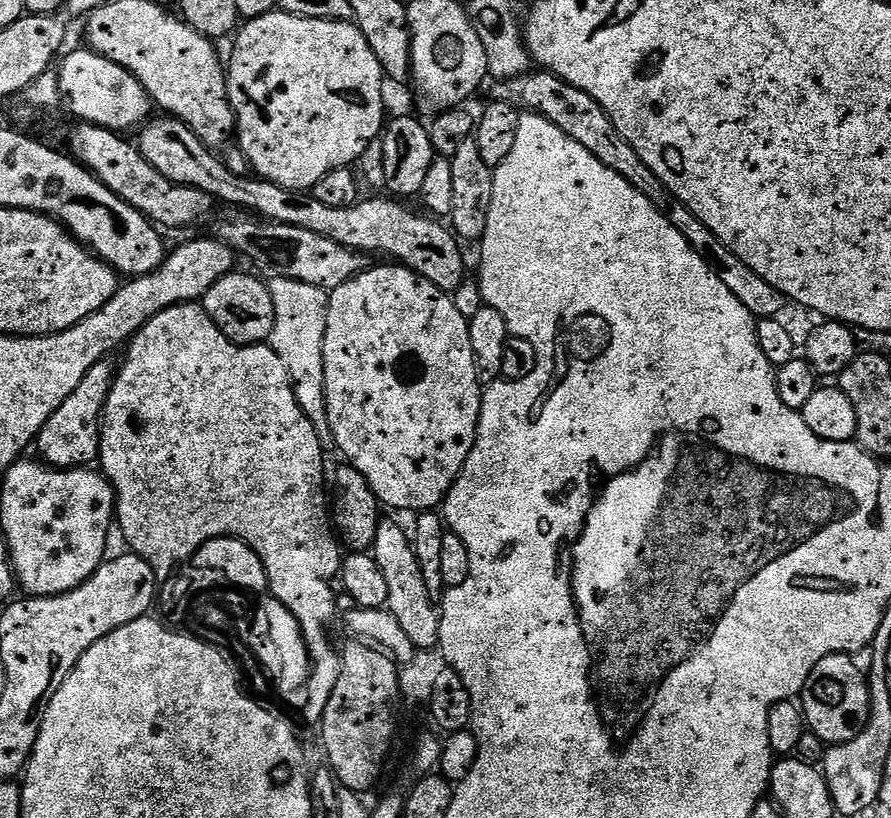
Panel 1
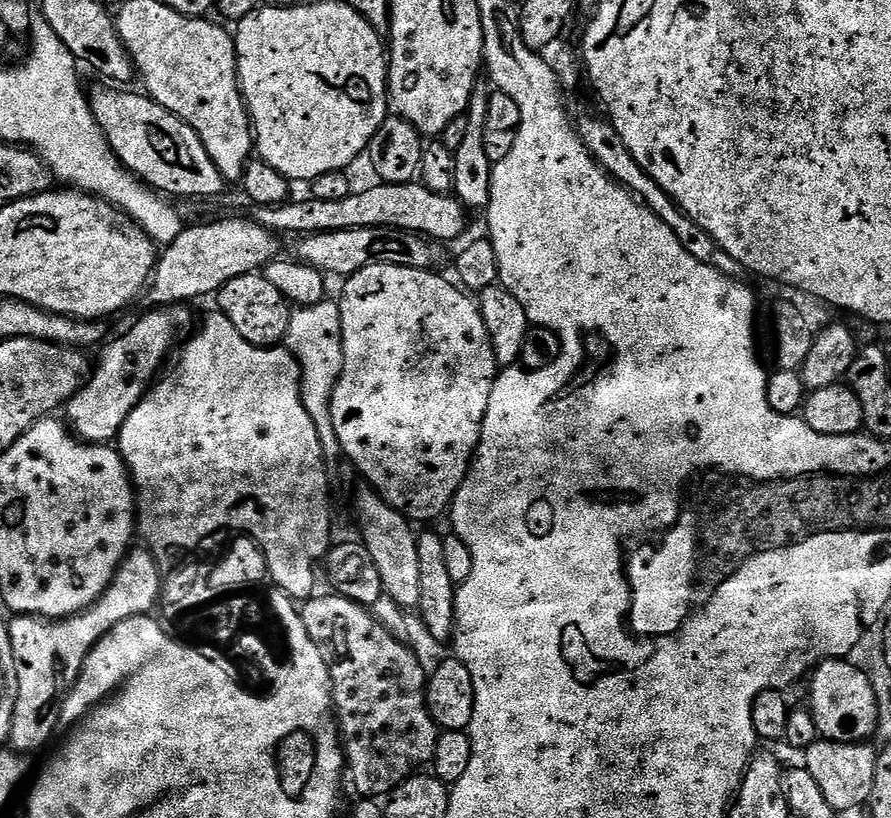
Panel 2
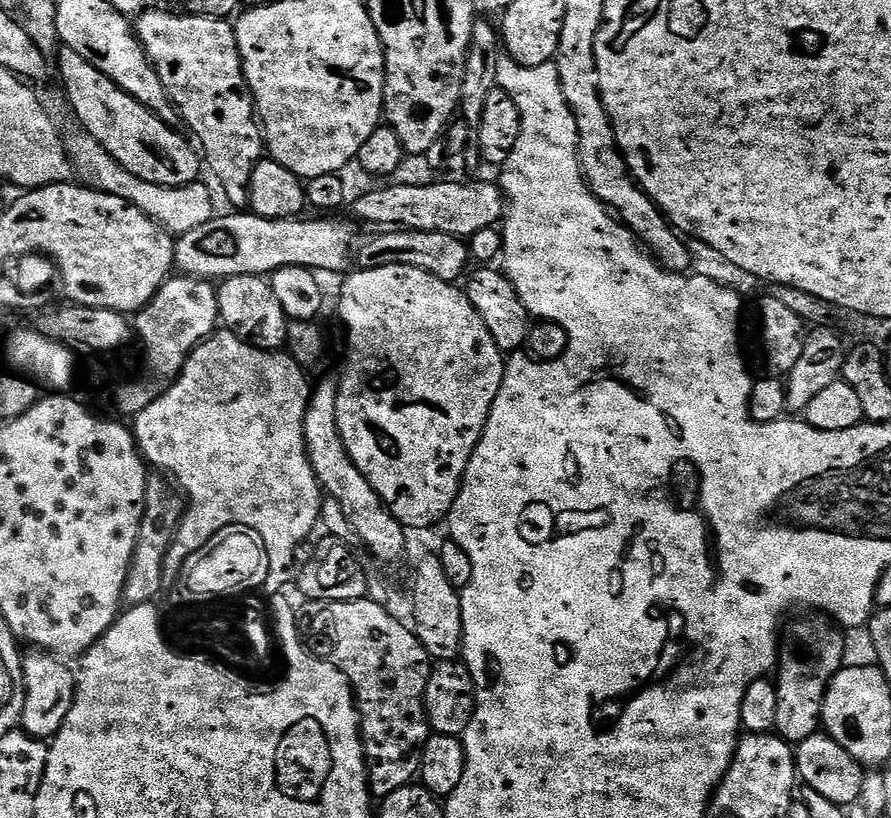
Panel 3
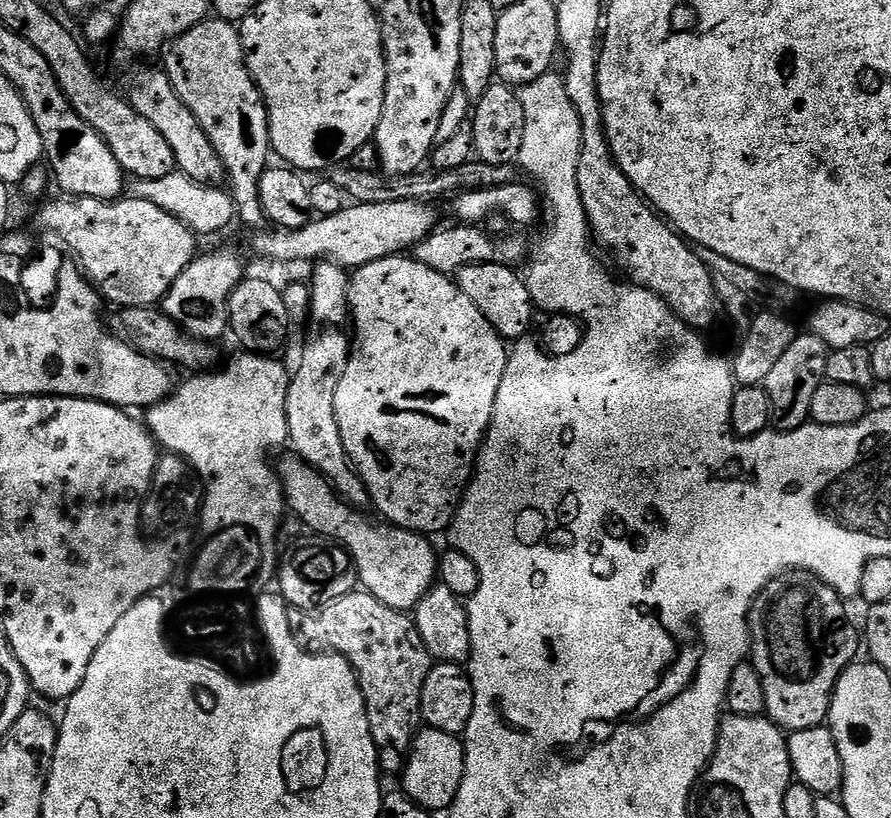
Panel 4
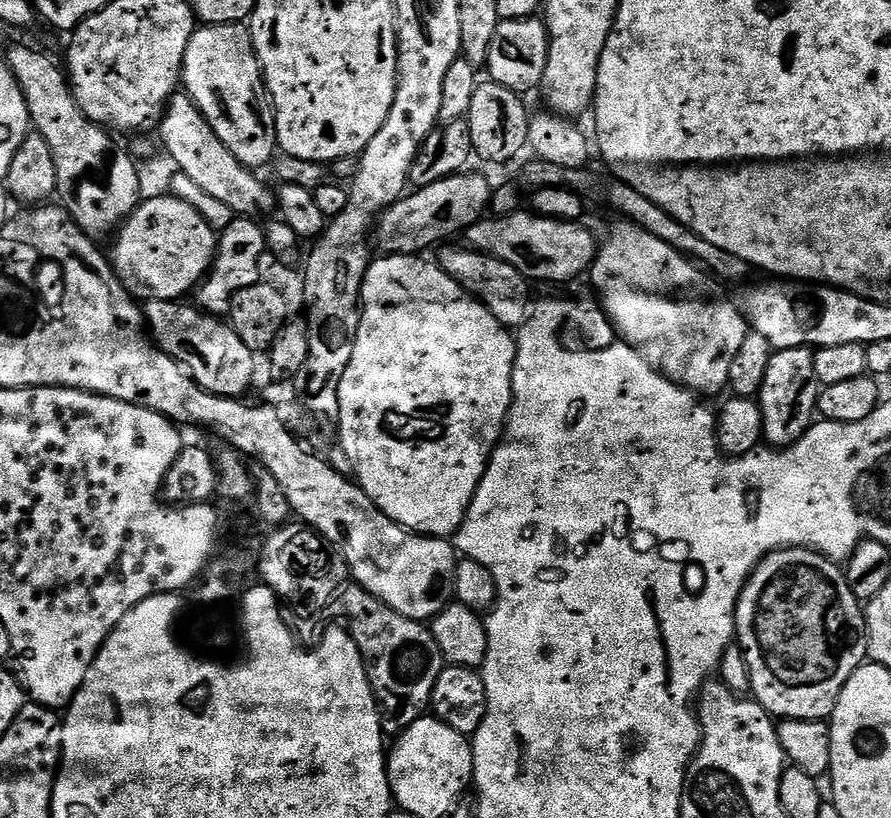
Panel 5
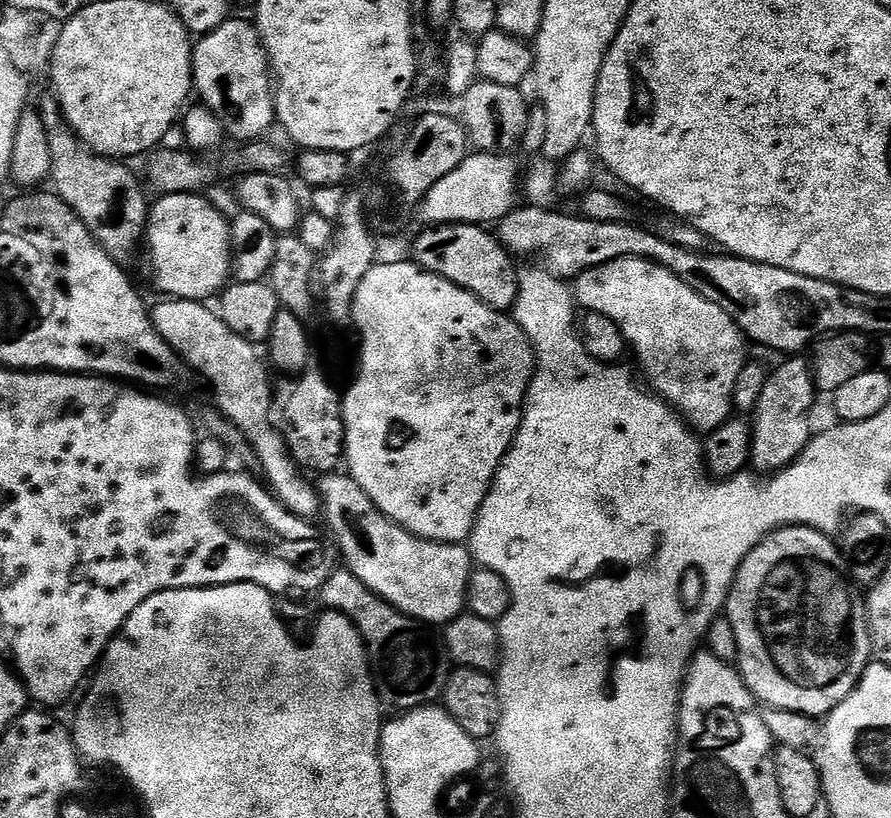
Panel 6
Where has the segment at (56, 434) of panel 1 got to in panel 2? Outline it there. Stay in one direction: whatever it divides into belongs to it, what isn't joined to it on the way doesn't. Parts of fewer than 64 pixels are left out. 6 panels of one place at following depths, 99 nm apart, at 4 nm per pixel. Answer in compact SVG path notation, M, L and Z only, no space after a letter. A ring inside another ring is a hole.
M183 303L155 307L154 312L142 317L125 336L109 339L103 345L100 365L93 370L92 377L90 372L66 405L66 423L84 443L111 445L119 437L126 418L130 418L130 410L134 410L149 392L158 373L165 367L164 359L173 355L176 339L193 327L192 312L188 308L191 307Z

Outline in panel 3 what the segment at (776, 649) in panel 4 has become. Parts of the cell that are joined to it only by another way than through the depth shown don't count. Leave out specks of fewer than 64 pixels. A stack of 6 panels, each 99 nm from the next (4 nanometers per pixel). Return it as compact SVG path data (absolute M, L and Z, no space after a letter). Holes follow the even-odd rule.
M824 614L809 616L812 616L809 620L796 620L789 628L787 625L778 648L778 667L774 672L778 694L776 732L780 739L789 742L799 742L817 735L822 724L824 695L828 692L828 683L846 664L845 633L838 627L837 621Z

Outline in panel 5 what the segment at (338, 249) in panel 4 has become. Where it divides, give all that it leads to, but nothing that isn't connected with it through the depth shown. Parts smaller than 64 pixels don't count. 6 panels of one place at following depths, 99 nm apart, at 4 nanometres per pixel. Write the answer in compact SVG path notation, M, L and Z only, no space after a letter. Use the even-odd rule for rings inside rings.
M471 172L447 176L433 184L417 187L412 190L416 192L409 191L385 208L374 224L374 240L376 236L380 243L379 251L398 256L424 254L431 244L439 245L444 242L439 240L447 236L459 237L464 229L481 219L489 211L490 185L486 177Z

